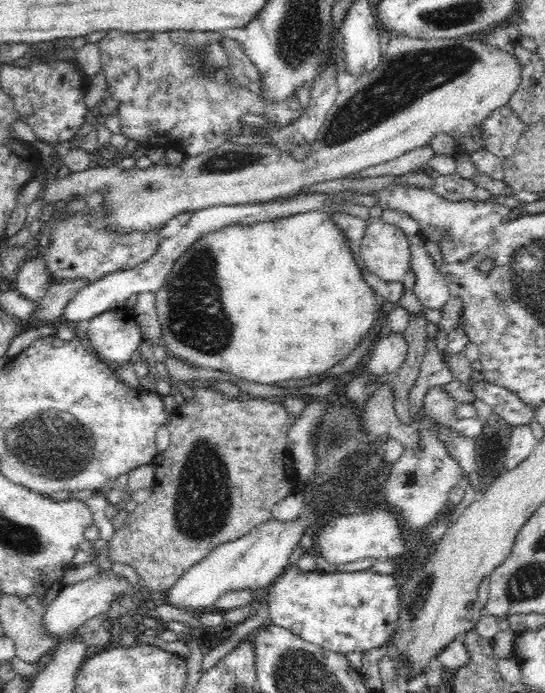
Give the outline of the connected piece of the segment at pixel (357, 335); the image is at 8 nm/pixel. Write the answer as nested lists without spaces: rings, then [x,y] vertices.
[[[315,210],[264,220],[258,224],[234,224],[224,226],[220,230],[212,230],[200,240],[196,240],[184,254],[176,260],[172,270],[168,272],[166,280],[155,294],[155,305],[161,324],[162,344],[170,350],[174,357],[182,359],[193,367],[212,368],[220,372],[228,372],[232,376],[258,382],[263,385],[276,385],[284,380],[304,380],[310,376],[322,375],[330,370],[334,364],[342,362],[352,354],[359,344],[366,338],[368,330],[374,326],[376,320],[377,294],[362,278],[361,268],[358,267],[349,249],[348,241],[343,232],[334,224],[329,212]]]

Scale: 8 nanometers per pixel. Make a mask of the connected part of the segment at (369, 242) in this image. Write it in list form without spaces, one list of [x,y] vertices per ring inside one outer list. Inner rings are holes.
[[[371,219],[366,226],[366,234],[360,240],[359,256],[364,260],[365,267],[380,280],[401,282],[410,270],[411,252],[407,237],[397,226]]]

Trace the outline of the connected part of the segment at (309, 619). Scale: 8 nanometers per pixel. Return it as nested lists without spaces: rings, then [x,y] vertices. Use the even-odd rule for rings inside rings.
[[[286,565],[283,573],[267,588],[268,622],[274,623],[302,640],[320,648],[340,654],[348,652],[366,652],[386,645],[396,630],[400,610],[400,580],[392,575],[372,573],[367,570],[355,572],[324,573],[302,572],[298,565]]]

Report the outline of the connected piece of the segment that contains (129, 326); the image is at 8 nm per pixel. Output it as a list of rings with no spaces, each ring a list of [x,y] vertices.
[[[130,308],[99,314],[83,326],[82,334],[90,341],[93,353],[113,367],[124,366],[143,342],[140,325]]]

